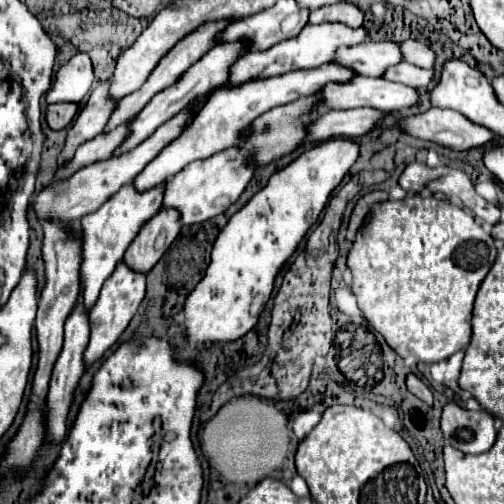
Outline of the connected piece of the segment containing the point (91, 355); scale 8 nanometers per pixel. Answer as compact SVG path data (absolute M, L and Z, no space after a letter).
M120 261L118 269L114 269L114 273L106 279L106 285L100 291L98 301L96 301L94 309L90 311L90 329L92 329L92 333L90 333L90 343L86 347L86 353L84 353L86 365L94 363L96 359L102 359L106 349L112 347L118 341L120 333L126 329L130 319L138 311L138 305L140 305L142 299L144 299L144 275L134 273L128 265L124 265L124 261Z

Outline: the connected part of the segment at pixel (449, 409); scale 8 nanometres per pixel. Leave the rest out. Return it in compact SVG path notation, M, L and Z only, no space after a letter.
M450 401L444 405L440 423L446 443L464 453L484 453L496 441L494 417L488 411L468 411Z

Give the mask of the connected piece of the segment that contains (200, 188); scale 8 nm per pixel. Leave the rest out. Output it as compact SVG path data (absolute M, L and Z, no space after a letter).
M238 147L226 149L226 153L218 153L218 157L210 157L210 161L196 161L194 165L186 165L182 173L174 175L166 185L164 207L176 207L182 213L182 223L192 225L224 213L246 189L256 169L250 165L238 165Z

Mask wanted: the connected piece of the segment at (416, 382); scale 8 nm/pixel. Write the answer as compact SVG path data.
M408 375L406 377L406 385L408 385L408 389L418 397L418 399L422 399L422 401L426 401L428 405L432 405L432 391L416 377L416 375Z

